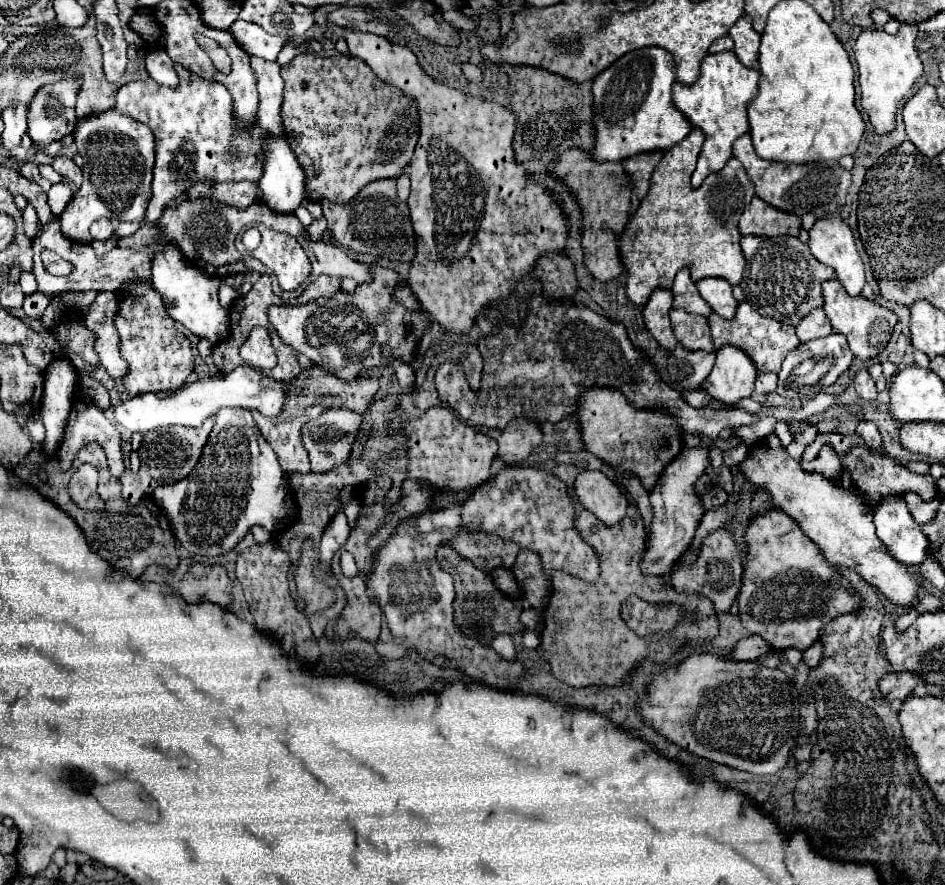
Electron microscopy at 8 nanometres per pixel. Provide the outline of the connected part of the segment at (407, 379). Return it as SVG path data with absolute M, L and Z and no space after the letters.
M388 347L383 349L384 353L388 356L391 366L395 369L400 387L402 390L407 390L415 382L415 373L411 366L396 360Z

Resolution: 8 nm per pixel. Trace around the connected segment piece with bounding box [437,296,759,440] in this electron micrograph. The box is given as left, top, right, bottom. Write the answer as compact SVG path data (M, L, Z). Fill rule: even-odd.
M533 296L529 306L531 314L519 330L505 322L501 332L479 342L479 352L487 370L483 368L481 388L473 392L467 402L451 398L449 386L437 386L441 402L453 408L469 426L505 428L509 420L525 416L531 410L531 402L537 404L537 400L539 422L559 422L577 412L583 392L593 384L615 386L641 408L667 408L679 416L679 424L683 424L685 432L699 432L712 440L718 438L721 428L749 426L759 420L743 408L715 412L685 404L679 392L657 378L651 364L643 360L643 354L627 338L623 324L599 316L583 304L573 304L571 300L547 302L543 296Z

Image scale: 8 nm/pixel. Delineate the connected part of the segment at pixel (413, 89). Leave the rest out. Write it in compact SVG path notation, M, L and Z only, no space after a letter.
M343 28L343 38L349 44L351 54L365 60L381 80L417 100L421 132L409 164L411 194L407 198L417 250L403 284L411 288L421 308L445 330L445 334L457 332L457 336L465 336L491 302L515 294L517 282L535 270L541 256L549 250L561 252L565 248L569 220L555 194L549 188L539 186L515 160L515 114L511 110L431 80L407 46L393 44L383 36L361 32L357 28Z

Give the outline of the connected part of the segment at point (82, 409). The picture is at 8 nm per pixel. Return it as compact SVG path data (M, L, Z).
M77 406L71 410L63 442L57 450L61 468L69 470L77 452L89 442L97 442L103 446L103 450L107 454L111 476L119 478L125 470L119 430L113 422L109 422L105 418L105 414L97 406Z

